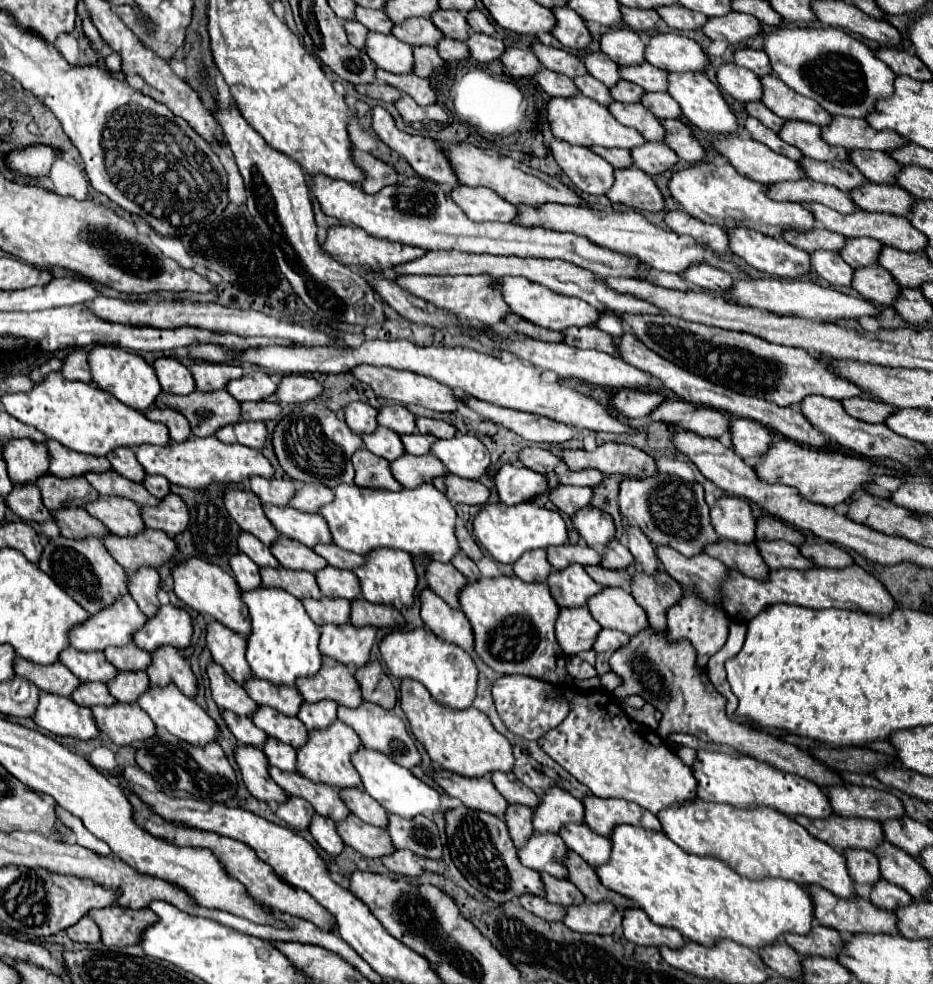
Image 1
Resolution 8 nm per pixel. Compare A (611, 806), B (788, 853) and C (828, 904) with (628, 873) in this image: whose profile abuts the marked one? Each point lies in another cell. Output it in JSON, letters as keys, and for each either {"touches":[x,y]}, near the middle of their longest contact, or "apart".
{"A":{"touches":[635,826]},"B":{"touches":[726,863]},"C":{"touches":[813,904]}}

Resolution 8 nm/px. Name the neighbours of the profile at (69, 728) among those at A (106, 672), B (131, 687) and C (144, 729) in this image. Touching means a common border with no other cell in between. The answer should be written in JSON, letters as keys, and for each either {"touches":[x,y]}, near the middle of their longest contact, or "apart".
{"A":"apart","B":"apart","C":{"touches":[95,722]}}

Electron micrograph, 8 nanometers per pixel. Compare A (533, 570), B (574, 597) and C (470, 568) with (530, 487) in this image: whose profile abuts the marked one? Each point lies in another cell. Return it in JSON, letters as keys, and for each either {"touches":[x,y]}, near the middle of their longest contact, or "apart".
{"A":"apart","B":"apart","C":"apart"}

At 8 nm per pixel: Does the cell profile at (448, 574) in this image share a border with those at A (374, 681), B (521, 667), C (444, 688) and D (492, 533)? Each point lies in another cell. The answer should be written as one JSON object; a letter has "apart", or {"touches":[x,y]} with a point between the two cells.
{"A":"apart","B":{"touches":[459,593]},"C":"apart","D":"apart"}

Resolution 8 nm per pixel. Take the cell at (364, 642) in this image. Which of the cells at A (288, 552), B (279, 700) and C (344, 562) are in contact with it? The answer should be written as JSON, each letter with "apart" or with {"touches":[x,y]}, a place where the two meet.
{"A":"apart","B":"apart","C":"apart"}

